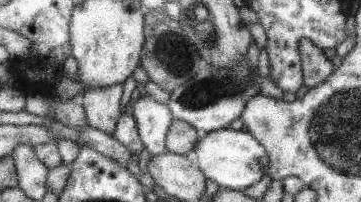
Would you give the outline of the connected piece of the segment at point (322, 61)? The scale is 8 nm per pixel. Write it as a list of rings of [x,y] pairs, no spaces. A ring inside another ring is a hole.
[[[301,39],[300,52],[305,86],[313,88],[323,83],[333,73],[335,66],[313,41]]]

